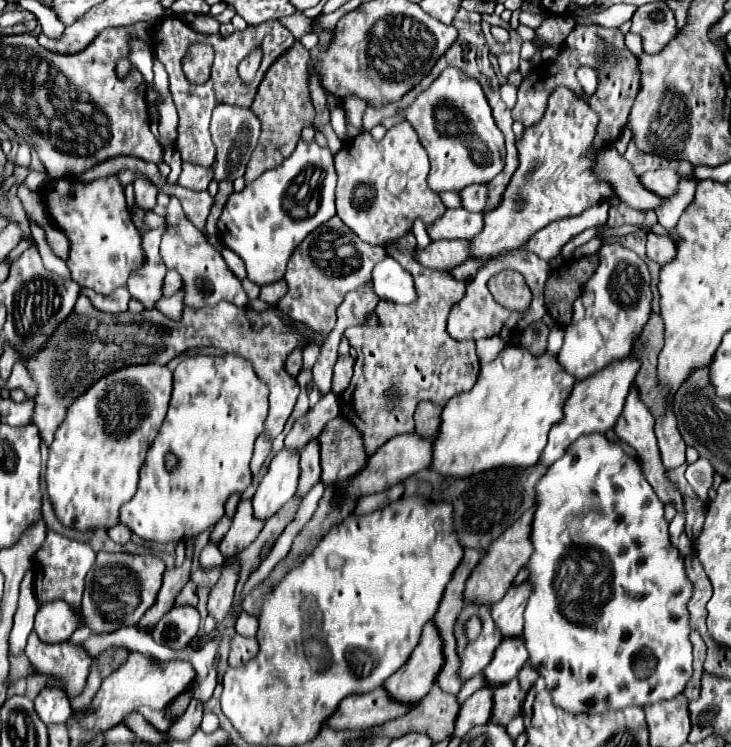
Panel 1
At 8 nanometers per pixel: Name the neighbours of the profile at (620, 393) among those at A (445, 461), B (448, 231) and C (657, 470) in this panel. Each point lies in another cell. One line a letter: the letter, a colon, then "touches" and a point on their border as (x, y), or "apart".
A: touches (556, 422)
B: apart
C: touches (623, 405)

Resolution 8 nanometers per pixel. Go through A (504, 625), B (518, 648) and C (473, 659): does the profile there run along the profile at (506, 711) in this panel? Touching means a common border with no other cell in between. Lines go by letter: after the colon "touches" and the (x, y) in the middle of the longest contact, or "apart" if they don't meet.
A: apart
B: touches (504, 683)
C: apart

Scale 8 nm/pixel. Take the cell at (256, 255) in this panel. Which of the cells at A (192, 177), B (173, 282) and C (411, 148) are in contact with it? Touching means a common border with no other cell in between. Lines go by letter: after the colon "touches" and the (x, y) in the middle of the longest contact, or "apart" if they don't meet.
A: apart
B: apart
C: touches (336, 183)

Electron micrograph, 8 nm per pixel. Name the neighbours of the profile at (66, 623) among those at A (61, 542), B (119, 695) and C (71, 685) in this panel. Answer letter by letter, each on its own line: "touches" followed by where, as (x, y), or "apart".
A: touches (62, 600)
B: apart
C: touches (48, 642)

